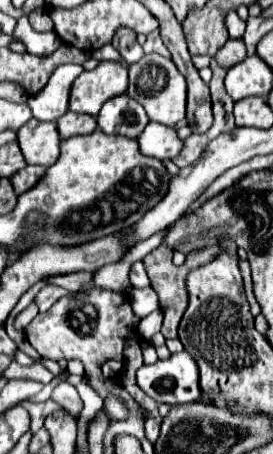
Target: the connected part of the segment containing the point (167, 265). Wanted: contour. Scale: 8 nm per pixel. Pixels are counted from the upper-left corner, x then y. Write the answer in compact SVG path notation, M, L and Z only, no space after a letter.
M160 245L156 247L152 253L148 253L144 257L144 265L146 265L146 273L150 277L150 283L154 287L154 291L158 291L158 297L160 297L160 305L162 305L162 313L164 313L164 325L162 325L162 335L166 339L174 339L178 337L178 325L182 321L182 315L184 315L184 309L188 307L188 289L186 289L186 277L192 269L196 267L202 267L206 263L210 263L216 255L220 253L220 247L218 245L210 245L210 247L204 247L200 251L194 251L186 257L186 263L182 267L176 267L172 263L172 257L170 257L170 249L166 245Z

